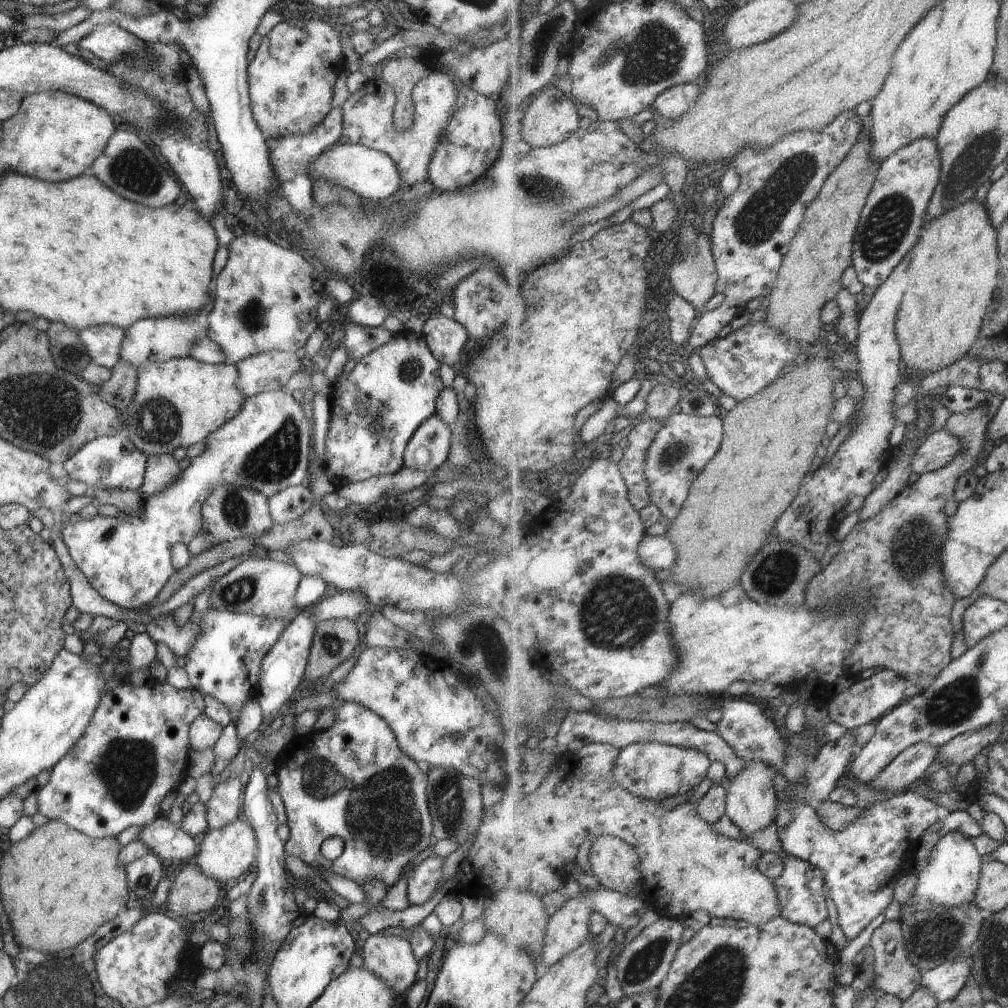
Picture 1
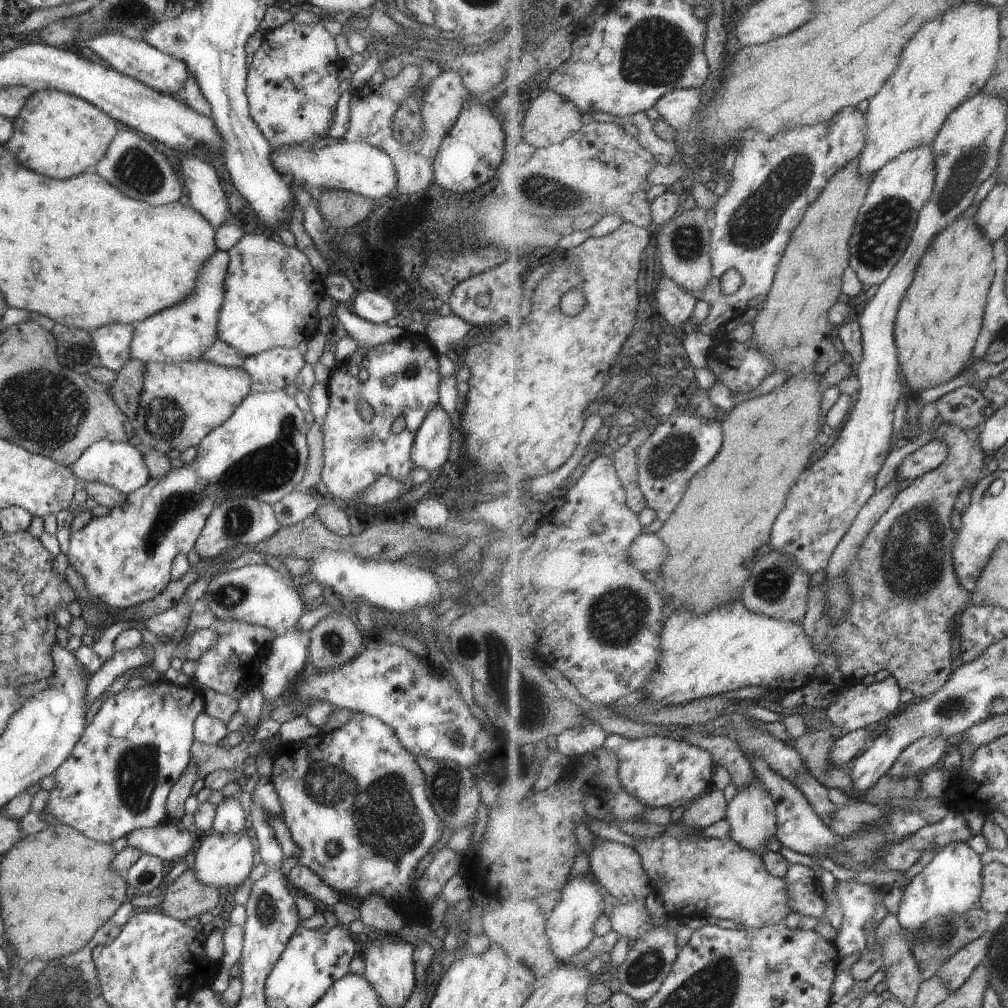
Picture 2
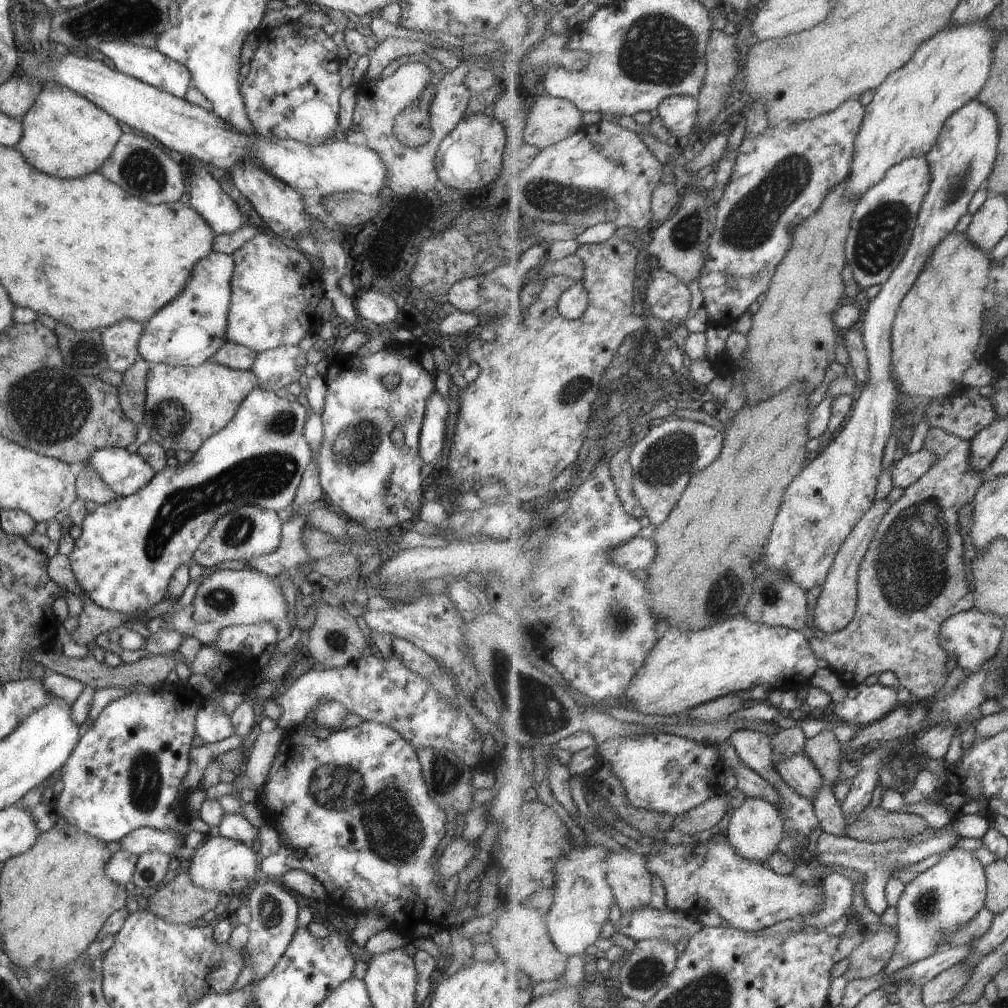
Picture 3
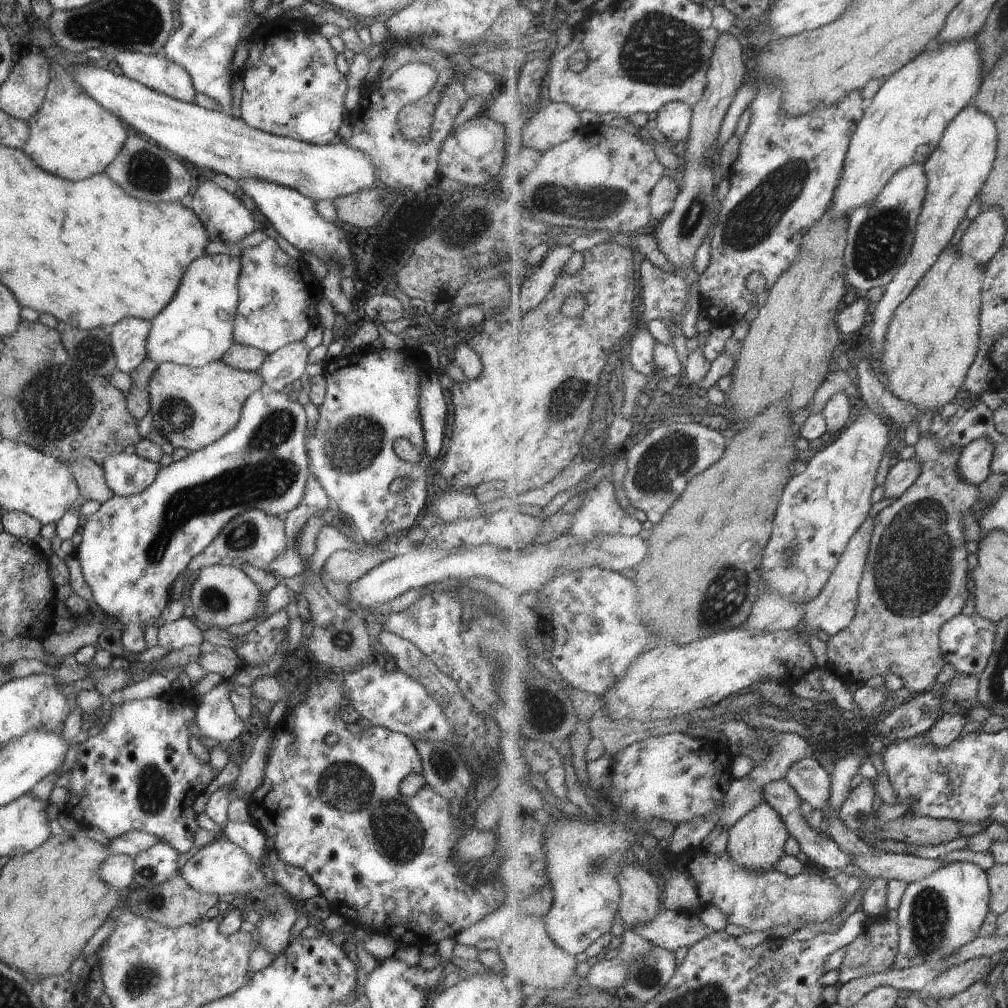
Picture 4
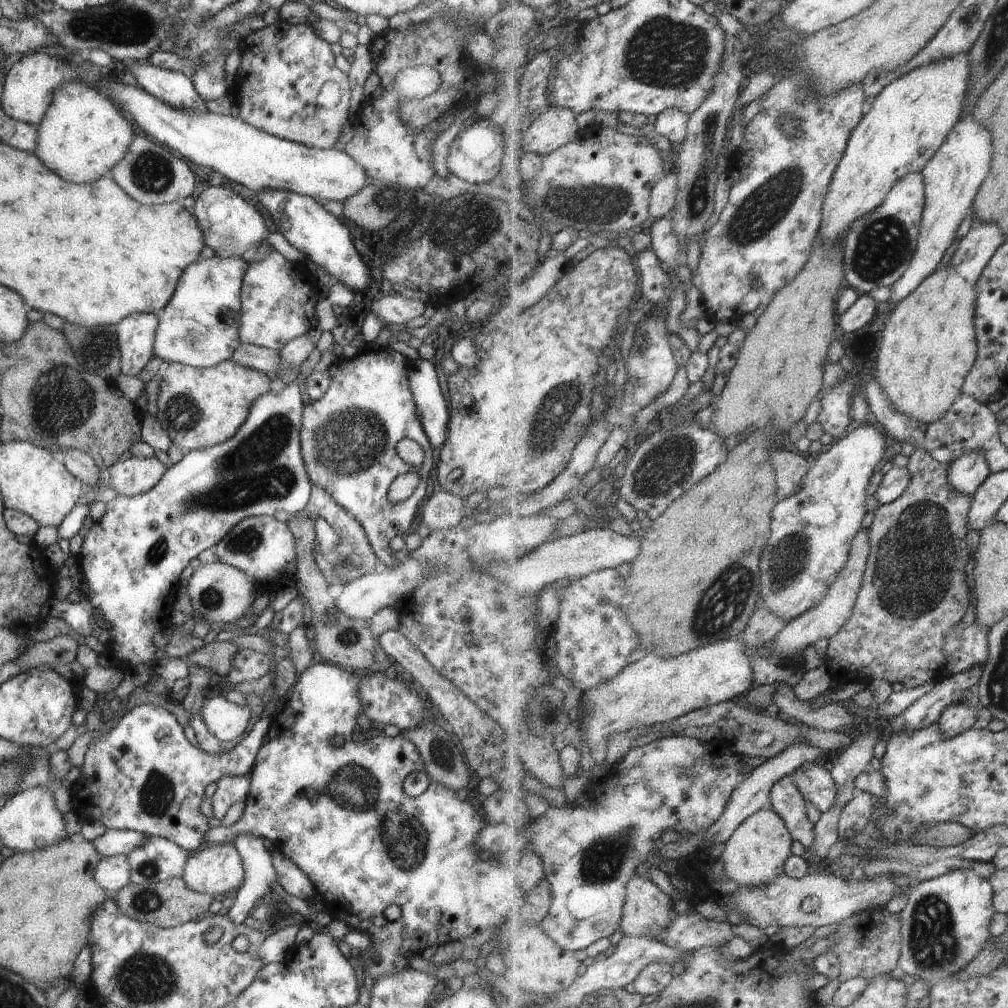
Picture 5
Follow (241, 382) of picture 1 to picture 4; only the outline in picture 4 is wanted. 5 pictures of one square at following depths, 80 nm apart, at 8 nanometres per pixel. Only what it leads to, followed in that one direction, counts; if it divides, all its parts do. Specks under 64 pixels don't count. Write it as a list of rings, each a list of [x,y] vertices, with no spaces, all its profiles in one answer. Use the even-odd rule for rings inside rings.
[[[296,341],[267,354],[255,372],[263,380],[265,391],[282,391],[299,379],[308,359],[309,350],[302,341]]]

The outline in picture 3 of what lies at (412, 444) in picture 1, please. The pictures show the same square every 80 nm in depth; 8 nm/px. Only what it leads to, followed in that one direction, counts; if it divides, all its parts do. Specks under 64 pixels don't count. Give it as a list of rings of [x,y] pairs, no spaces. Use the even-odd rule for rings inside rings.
[[[433,392],[427,398],[425,412],[418,437],[417,454],[422,463],[431,464],[433,467],[437,460],[441,460],[443,442],[446,437],[446,422],[448,406],[446,402]]]

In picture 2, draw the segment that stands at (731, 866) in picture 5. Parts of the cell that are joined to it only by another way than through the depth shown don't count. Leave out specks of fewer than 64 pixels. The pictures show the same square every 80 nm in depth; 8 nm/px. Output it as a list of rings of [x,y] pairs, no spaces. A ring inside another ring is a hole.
[[[755,776],[755,780],[749,782],[749,786],[745,788],[731,788],[727,812],[725,812],[727,814],[725,820],[729,825],[728,839],[735,840],[741,848],[747,848],[755,854],[765,854],[769,851],[769,840],[777,839],[777,813],[774,796],[759,776]]]

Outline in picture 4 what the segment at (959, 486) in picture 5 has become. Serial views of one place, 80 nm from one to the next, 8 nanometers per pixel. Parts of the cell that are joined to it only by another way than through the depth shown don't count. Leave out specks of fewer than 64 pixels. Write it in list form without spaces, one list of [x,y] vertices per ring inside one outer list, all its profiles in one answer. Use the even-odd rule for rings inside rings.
[[[980,438],[970,442],[959,458],[959,476],[969,484],[980,486],[992,473],[995,444],[991,438]]]

